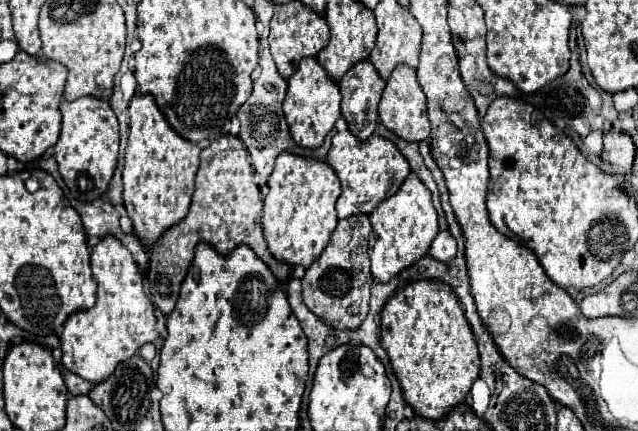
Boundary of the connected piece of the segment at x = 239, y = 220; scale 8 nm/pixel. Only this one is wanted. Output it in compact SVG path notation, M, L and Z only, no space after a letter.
M222 135L214 139L206 149L202 149L200 167L196 173L196 189L192 195L188 215L178 225L172 225L168 231L164 231L150 249L146 285L154 305L164 315L168 315L174 309L180 285L192 263L194 247L200 239L210 243L220 253L230 253L240 243L246 243L254 249L254 253L260 259L264 259L264 263L280 281L286 281L290 277L290 265L278 261L268 251L262 233L262 197L258 185L252 179L252 173L254 169L250 163L250 155L242 139L236 135Z

